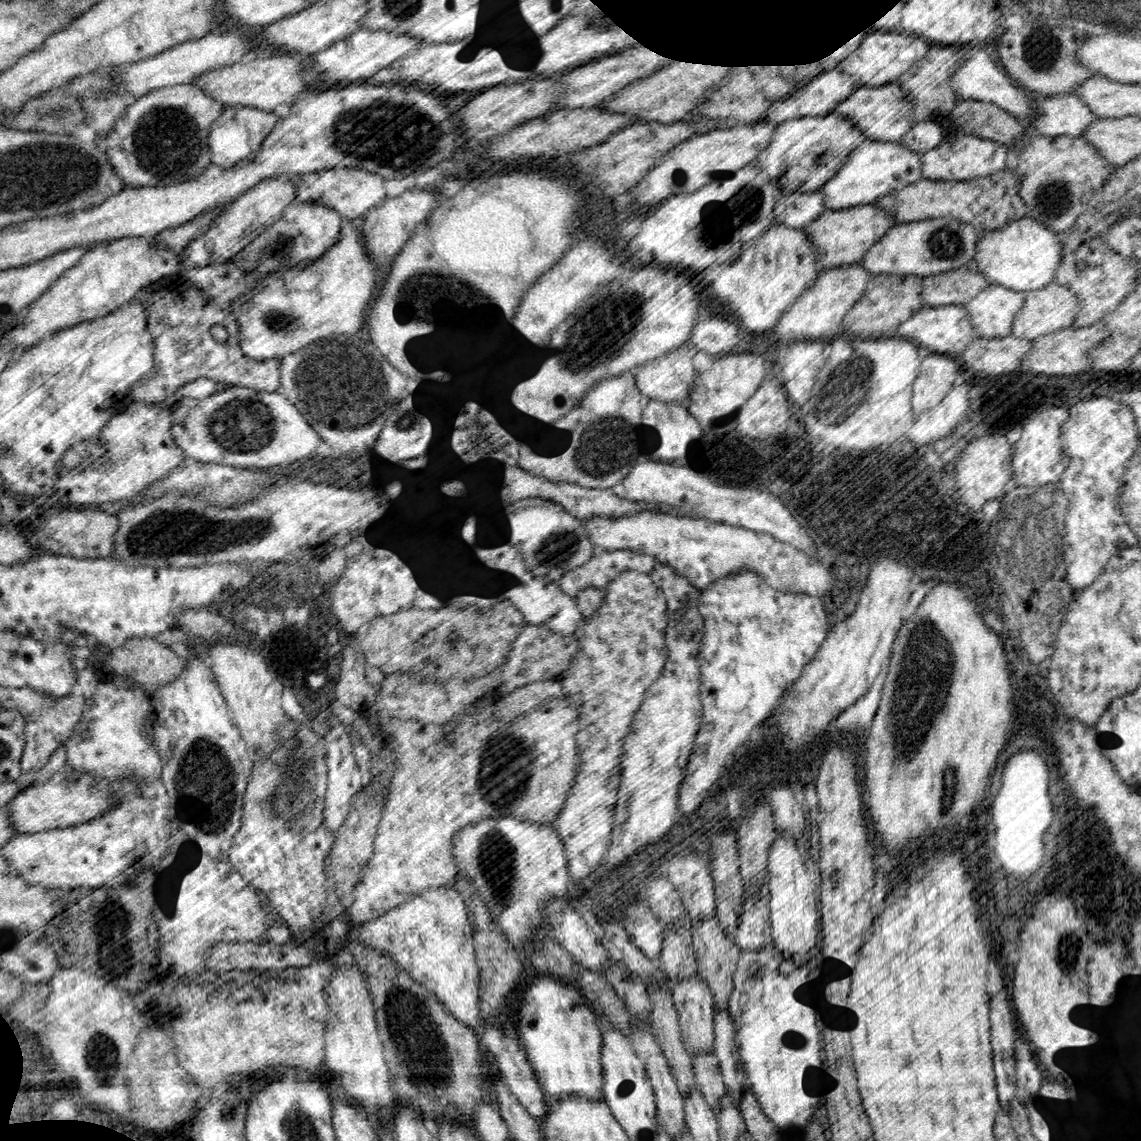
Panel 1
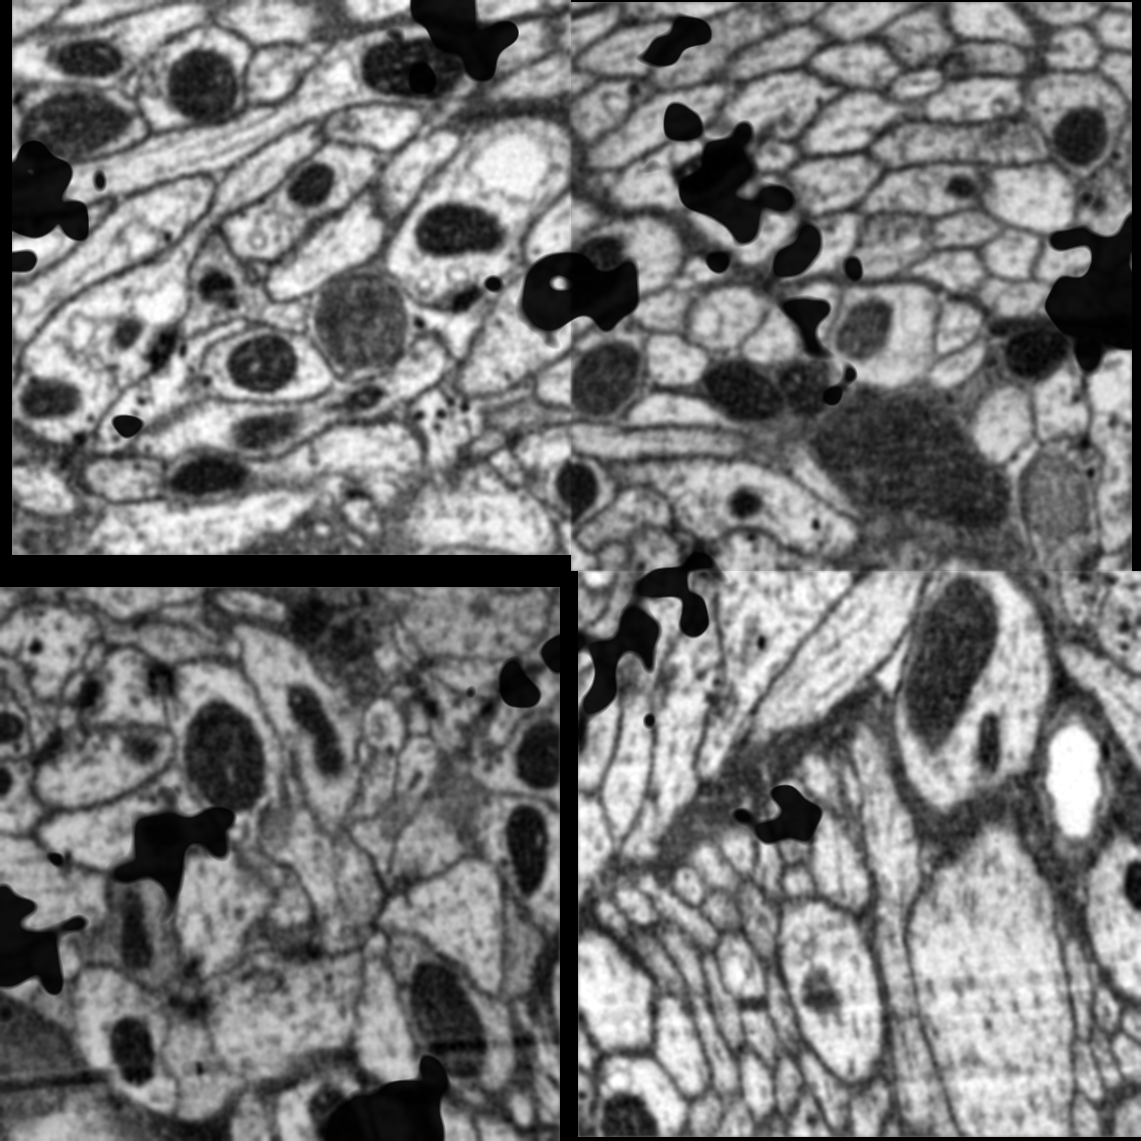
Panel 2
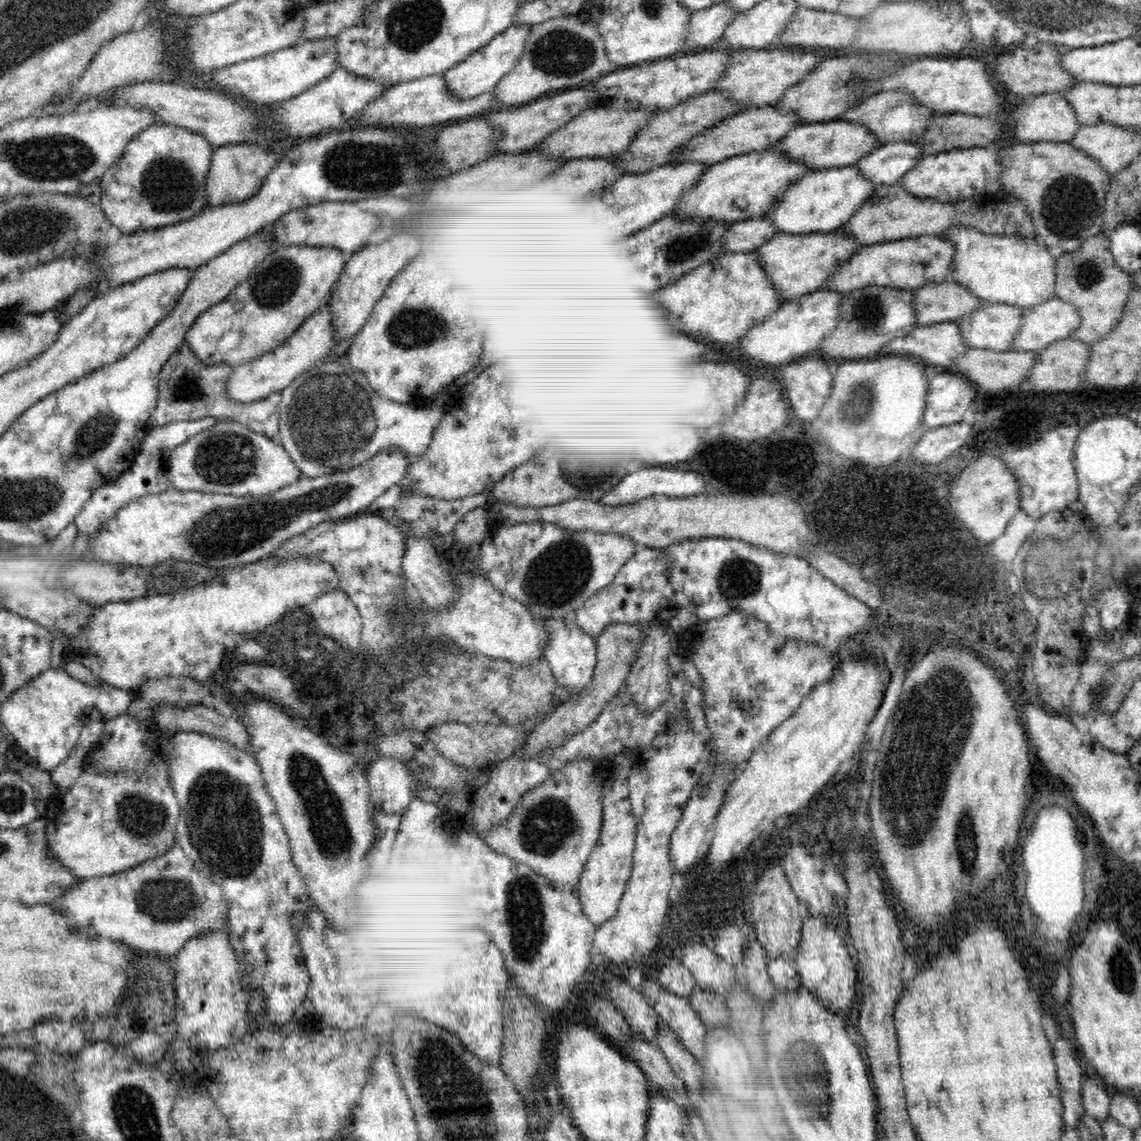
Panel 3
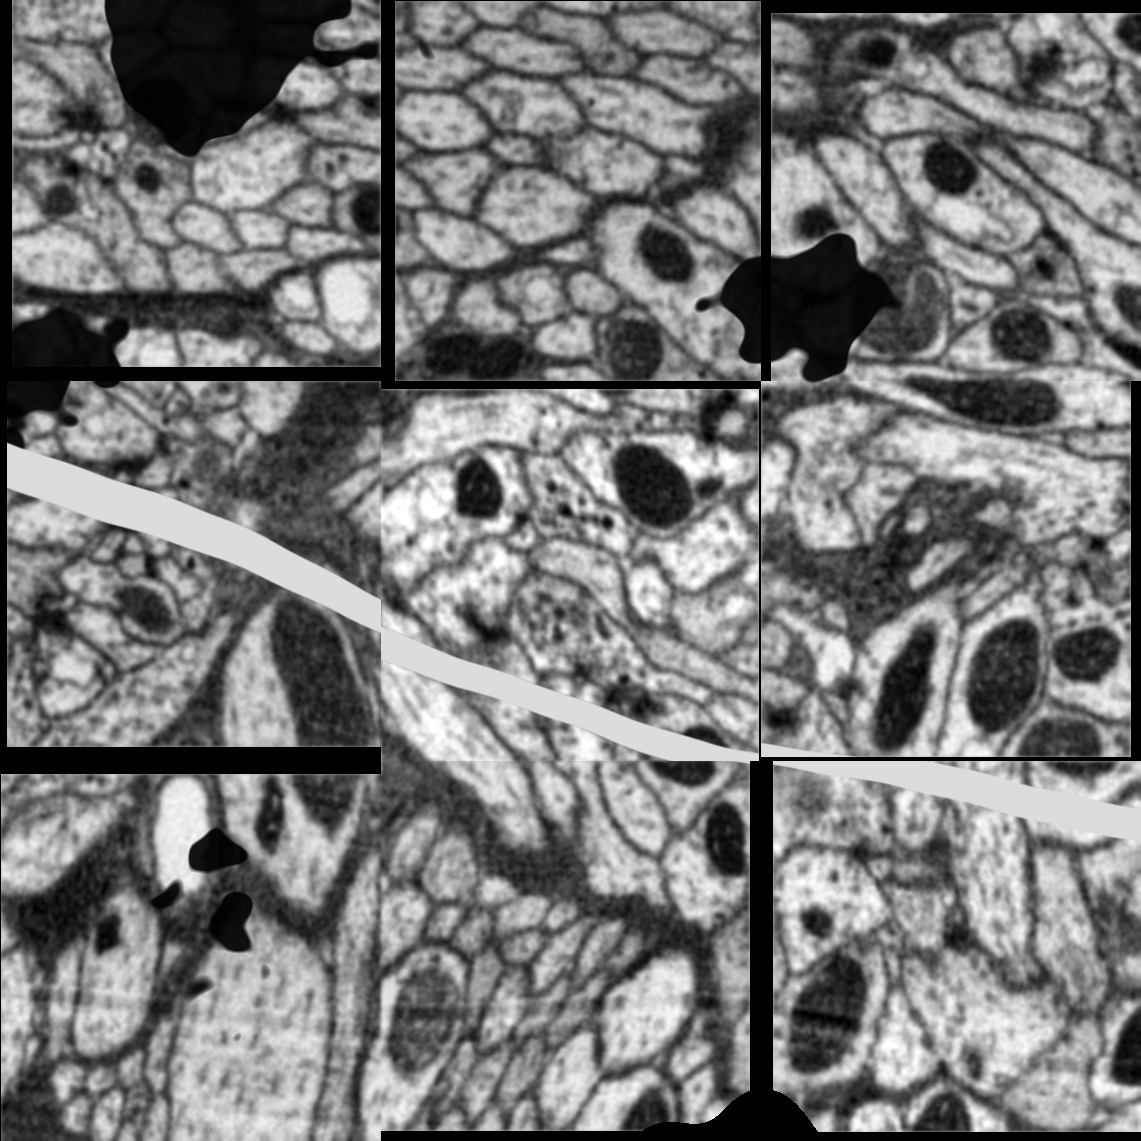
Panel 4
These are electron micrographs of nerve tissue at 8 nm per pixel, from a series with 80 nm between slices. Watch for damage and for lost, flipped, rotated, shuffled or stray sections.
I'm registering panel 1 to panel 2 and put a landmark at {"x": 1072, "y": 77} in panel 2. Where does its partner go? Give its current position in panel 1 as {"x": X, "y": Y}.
{"x": 1046, "y": 141}

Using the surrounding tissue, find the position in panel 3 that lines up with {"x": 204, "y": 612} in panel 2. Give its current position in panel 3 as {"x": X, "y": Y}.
{"x": 199, "y": 680}

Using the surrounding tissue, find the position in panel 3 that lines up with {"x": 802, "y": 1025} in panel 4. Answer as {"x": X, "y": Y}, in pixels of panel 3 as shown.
{"x": 488, "y": 1119}

